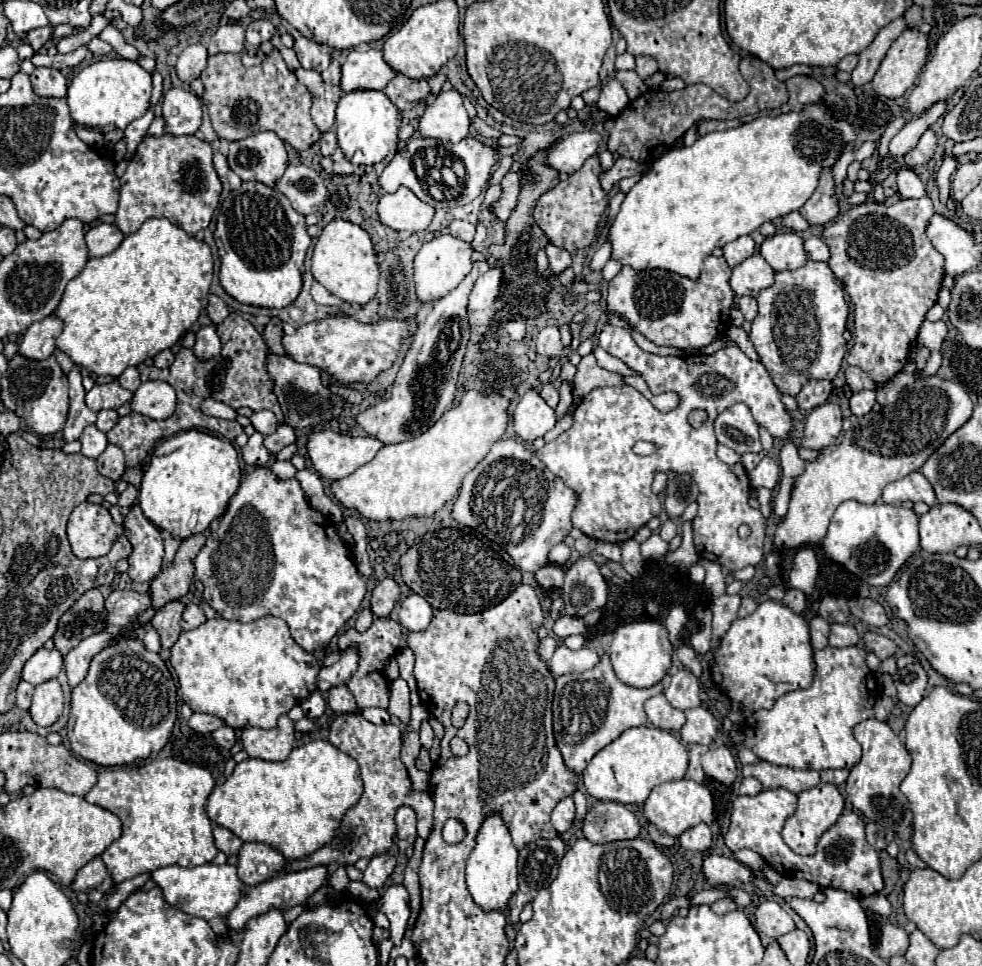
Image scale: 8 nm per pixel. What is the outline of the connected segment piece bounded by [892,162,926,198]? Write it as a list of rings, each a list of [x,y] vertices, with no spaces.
[[[892,162],[892,168],[896,170],[900,198],[922,198],[926,194],[924,186],[920,184],[920,178],[910,168],[902,168],[898,162]]]

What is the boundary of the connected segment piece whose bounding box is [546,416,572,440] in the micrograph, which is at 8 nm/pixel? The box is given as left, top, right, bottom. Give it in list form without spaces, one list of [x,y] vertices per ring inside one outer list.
[[[564,416],[564,418],[560,418],[558,422],[556,422],[556,426],[548,432],[546,438],[548,438],[548,440],[554,440],[554,438],[560,436],[562,432],[566,432],[570,426],[572,426],[572,416]]]

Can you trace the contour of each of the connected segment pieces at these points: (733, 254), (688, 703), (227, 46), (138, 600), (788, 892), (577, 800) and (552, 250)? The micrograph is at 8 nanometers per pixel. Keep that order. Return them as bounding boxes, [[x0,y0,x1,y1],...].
[[724,236,756,268],[664,670,700,710],[208,24,244,54],[106,590,150,626],[774,878,820,900],[572,790,588,820],[546,244,572,276]]

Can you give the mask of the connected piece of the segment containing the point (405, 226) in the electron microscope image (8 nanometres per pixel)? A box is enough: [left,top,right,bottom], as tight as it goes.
[378,186,434,232]

